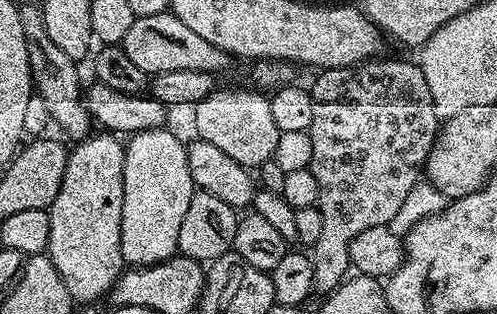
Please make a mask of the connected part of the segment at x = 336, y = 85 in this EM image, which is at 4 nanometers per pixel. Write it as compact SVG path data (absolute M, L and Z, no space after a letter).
M370 59L342 69L322 69L311 84L315 116L308 131L311 135L308 169L319 183L316 206L323 215L319 243L311 246L311 260L317 271L324 265L334 265L341 273L350 272L349 248L355 235L363 235L371 227L389 226L397 218L411 187L422 180L425 160L437 138L439 118L420 64L381 60Z

